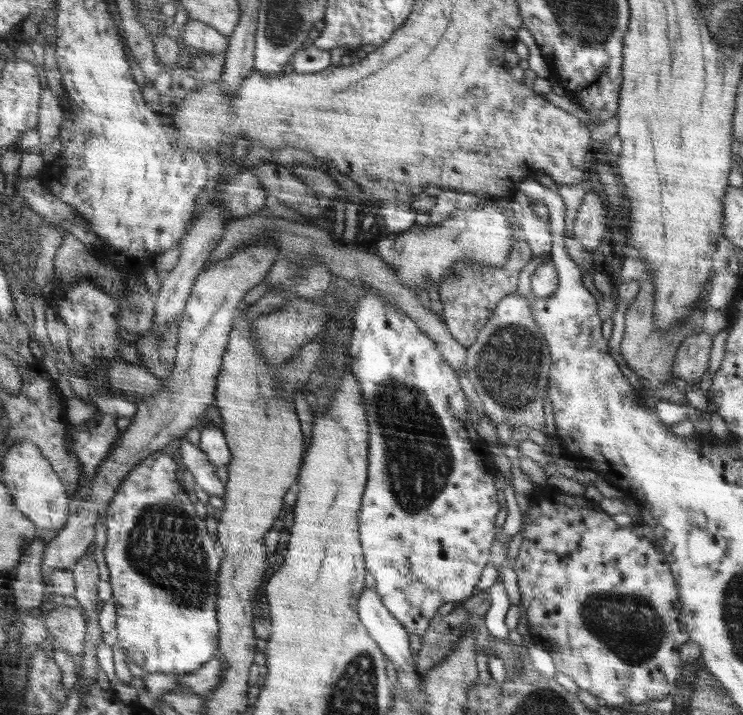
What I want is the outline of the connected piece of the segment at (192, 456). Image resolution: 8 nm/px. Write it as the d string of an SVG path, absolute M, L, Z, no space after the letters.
M184 438L181 442L180 454L182 467L190 471L194 477L195 486L210 495L223 498L225 484L218 477L217 468L208 460L206 453L199 446L193 445Z

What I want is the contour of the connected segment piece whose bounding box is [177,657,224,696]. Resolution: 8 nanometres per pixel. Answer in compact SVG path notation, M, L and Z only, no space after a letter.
M213 657L209 664L195 670L194 673L186 673L178 677L178 690L195 692L207 695L219 683L224 670L224 661Z

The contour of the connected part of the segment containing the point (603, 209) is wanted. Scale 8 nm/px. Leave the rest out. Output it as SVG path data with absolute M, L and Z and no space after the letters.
M588 190L578 207L572 236L591 252L601 243L606 231L611 229L610 225L606 203L596 193Z

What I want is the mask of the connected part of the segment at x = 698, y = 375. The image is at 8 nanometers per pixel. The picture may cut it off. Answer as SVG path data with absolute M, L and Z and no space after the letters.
M701 331L686 337L678 348L676 360L672 361L673 376L696 384L708 371L713 336Z

